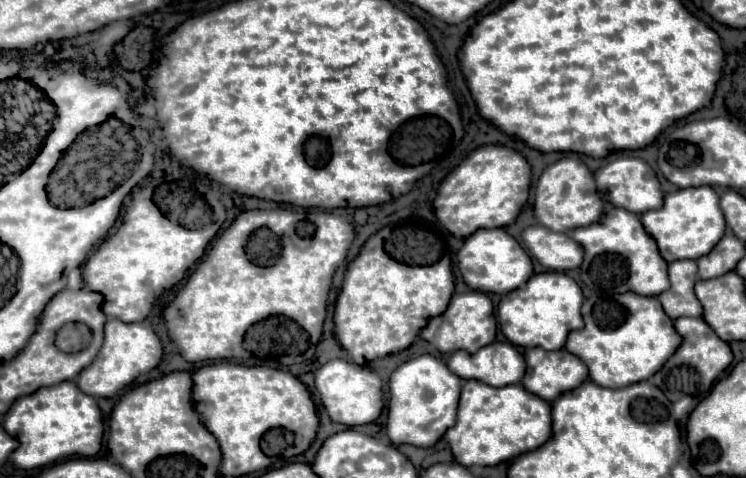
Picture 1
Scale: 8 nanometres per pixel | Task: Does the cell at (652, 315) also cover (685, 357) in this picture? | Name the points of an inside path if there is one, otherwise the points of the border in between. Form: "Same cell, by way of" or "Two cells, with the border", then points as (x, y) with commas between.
Two cells, with the border (649, 380), (680, 347), (681, 338), (679, 333), (676, 332), (674, 320)

